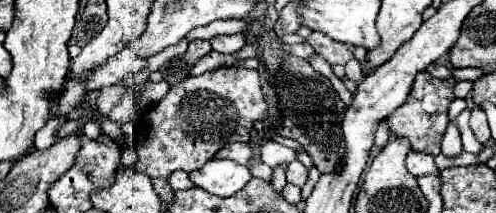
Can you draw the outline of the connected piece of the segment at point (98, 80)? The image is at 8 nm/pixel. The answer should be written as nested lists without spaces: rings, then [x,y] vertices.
[[[130,47],[122,49],[122,53],[110,57],[110,61],[106,61],[104,67],[100,67],[94,77],[90,77],[88,81],[88,89],[102,89],[114,83],[120,83],[122,79],[126,79],[128,75],[136,73],[136,71],[144,71],[148,65],[146,57],[138,57]]]

